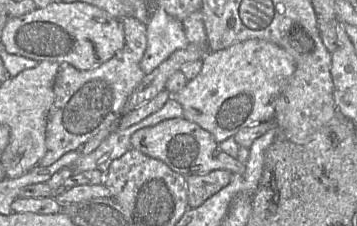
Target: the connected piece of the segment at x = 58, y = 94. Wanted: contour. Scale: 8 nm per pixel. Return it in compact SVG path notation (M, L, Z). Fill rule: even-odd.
M133 17L120 20L124 31L124 46L110 60L82 71L68 63L60 63L54 82L54 103L48 114L46 154L39 162L49 167L68 152L78 148L101 130L116 126L124 114L124 106L144 78L140 62L147 46L147 24Z

